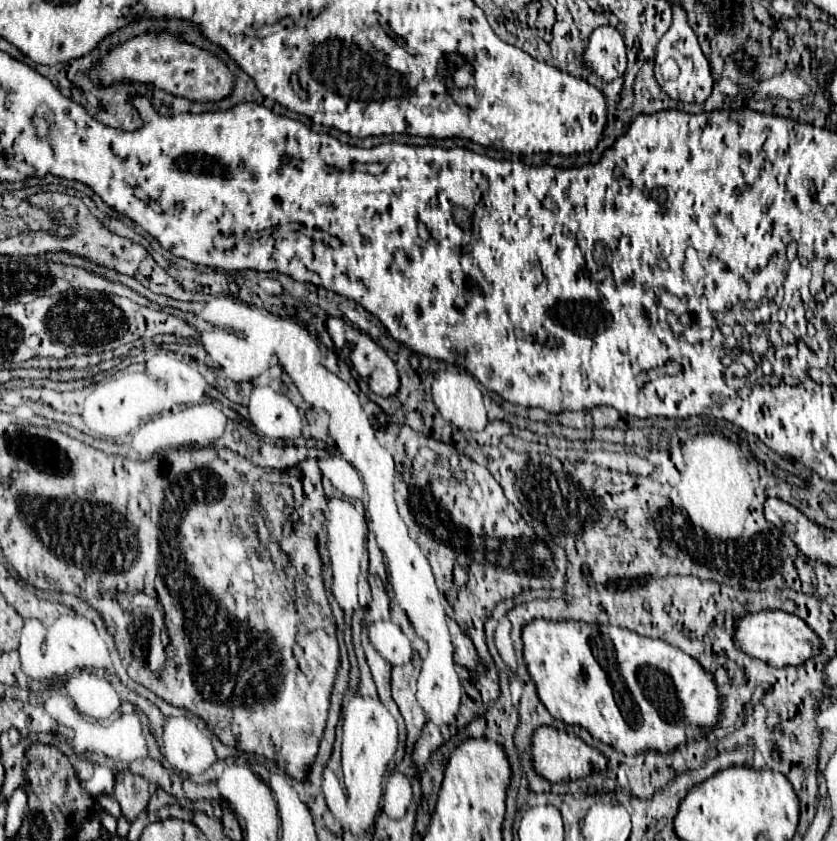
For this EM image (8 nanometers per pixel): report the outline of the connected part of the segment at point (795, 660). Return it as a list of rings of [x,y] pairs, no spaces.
[[[769,609],[759,613],[745,613],[735,617],[733,641],[743,649],[743,653],[761,659],[773,667],[787,667],[787,665],[801,665],[821,649],[821,639],[807,627],[803,619],[793,613],[781,609]]]

